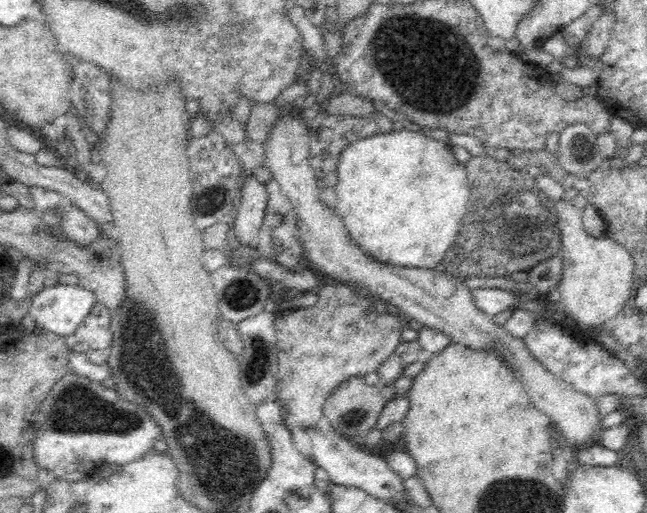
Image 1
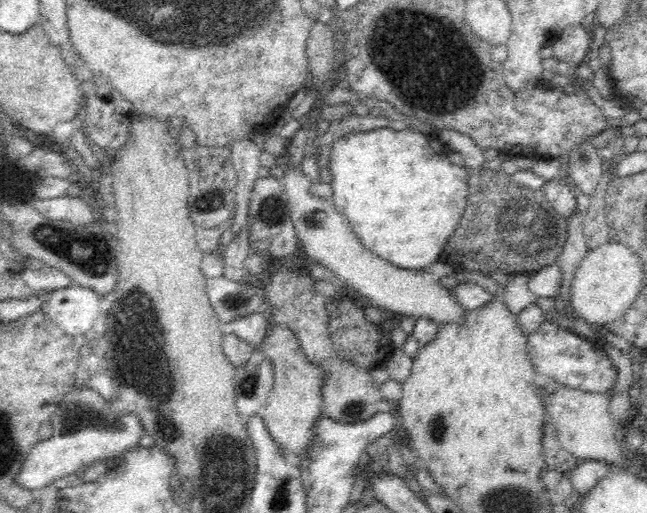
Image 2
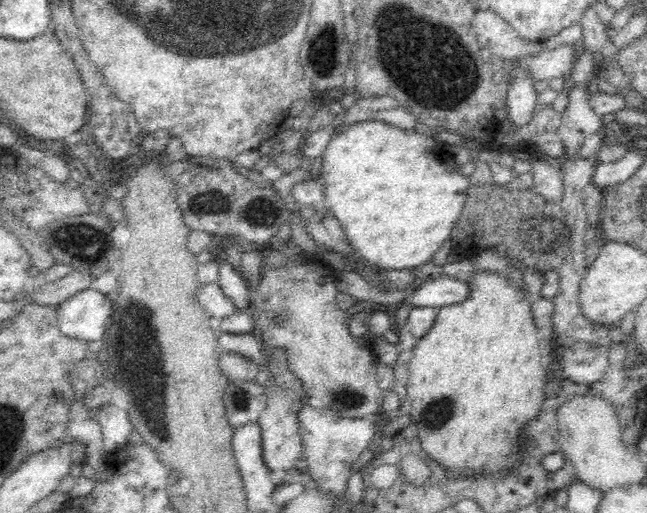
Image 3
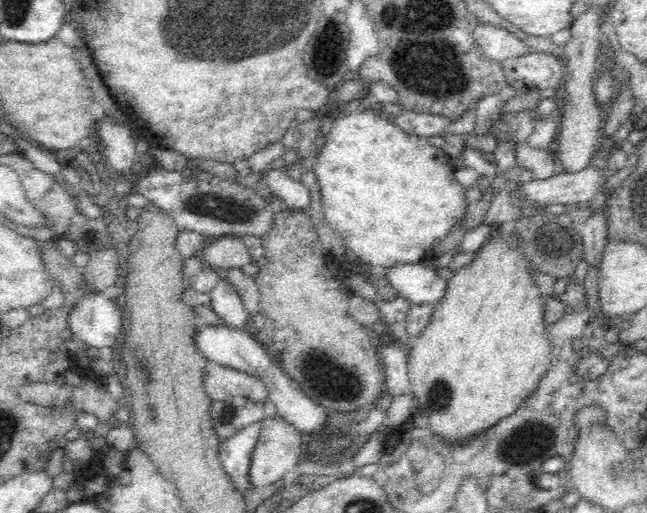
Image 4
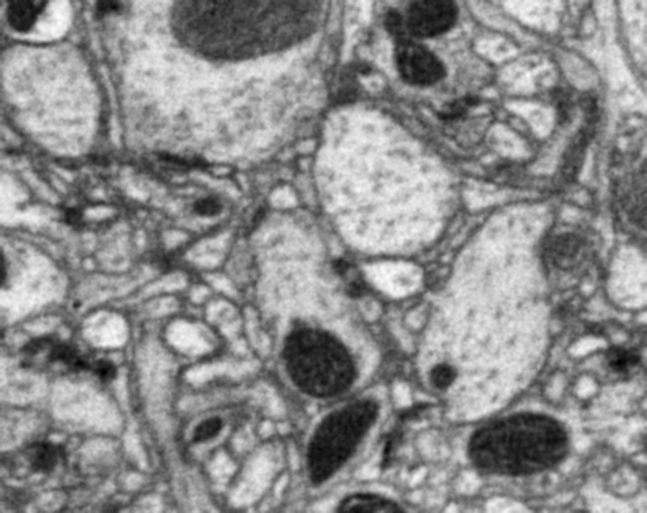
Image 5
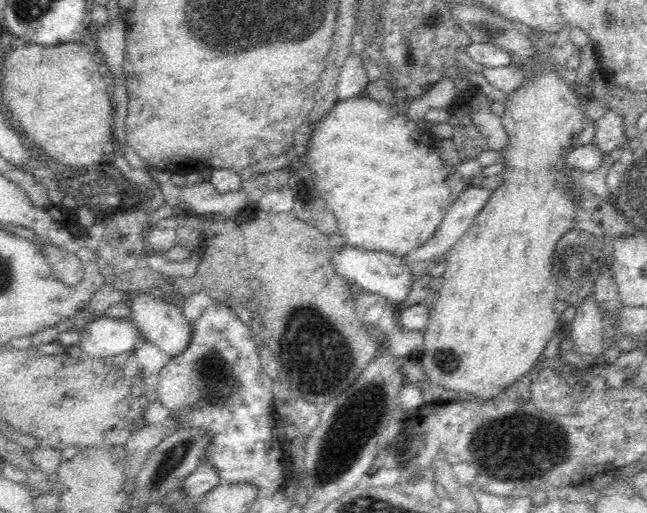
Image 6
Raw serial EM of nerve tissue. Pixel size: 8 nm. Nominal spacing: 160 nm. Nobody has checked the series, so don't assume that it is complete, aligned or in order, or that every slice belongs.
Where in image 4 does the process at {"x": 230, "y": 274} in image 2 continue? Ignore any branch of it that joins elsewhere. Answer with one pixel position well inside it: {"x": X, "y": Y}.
{"x": 225, "y": 300}

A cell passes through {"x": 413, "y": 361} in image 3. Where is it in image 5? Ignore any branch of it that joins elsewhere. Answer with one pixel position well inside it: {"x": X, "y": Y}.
{"x": 488, "y": 335}

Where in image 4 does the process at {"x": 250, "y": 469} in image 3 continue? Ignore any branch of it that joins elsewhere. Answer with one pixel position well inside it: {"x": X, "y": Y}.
{"x": 235, "y": 454}

